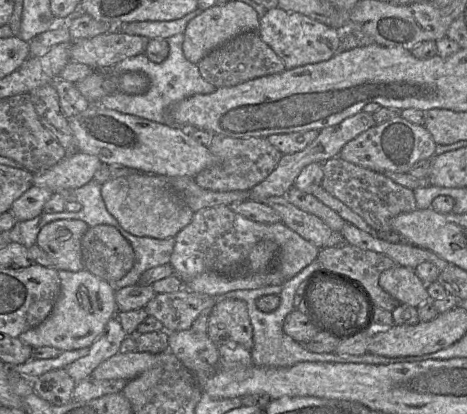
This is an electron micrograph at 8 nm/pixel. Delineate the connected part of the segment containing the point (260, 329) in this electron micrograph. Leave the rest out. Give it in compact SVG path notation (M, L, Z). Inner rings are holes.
M315 260L306 266L293 278L285 281L282 285L270 285L255 290L236 290L231 291L222 298L242 300L247 305L248 314L253 328L253 347L250 350L253 364L260 367L290 367L300 362L329 362L329 363L356 363L373 364L365 362L347 362L347 358L336 353L313 353L307 350L303 344L296 342L283 331L285 318L294 309L294 298L296 291L301 283L304 287L318 273L324 271L320 263ZM267 295L277 295L280 298L279 307L272 313L265 313L259 310L256 305L257 299Z

